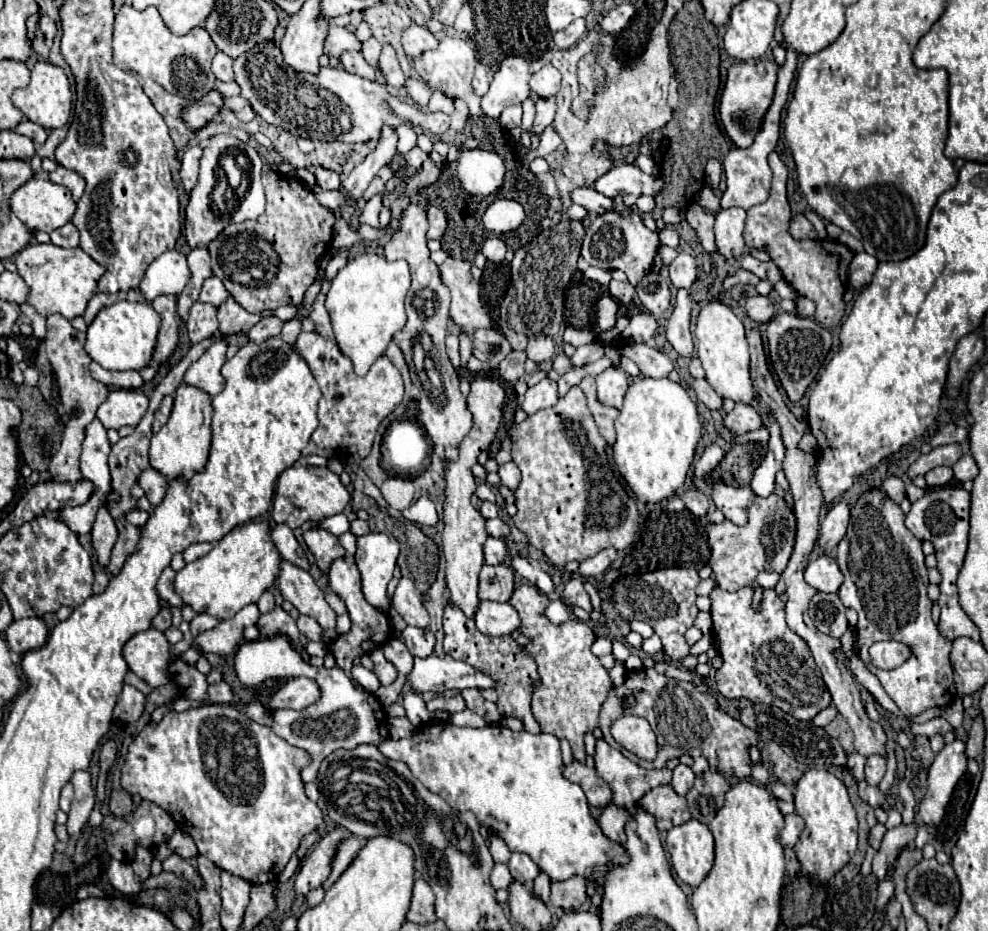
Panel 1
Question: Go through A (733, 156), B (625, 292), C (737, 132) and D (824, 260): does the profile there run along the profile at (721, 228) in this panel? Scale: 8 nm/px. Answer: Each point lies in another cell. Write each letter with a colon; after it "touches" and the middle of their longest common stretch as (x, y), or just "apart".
A: touches (735, 206)
B: apart
C: apart
D: touches (744, 232)

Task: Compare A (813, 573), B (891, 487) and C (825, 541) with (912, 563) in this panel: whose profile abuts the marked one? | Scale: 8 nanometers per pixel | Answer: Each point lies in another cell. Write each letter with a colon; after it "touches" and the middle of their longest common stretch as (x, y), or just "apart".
A: touches (840, 570)
B: touches (888, 497)
C: touches (846, 529)

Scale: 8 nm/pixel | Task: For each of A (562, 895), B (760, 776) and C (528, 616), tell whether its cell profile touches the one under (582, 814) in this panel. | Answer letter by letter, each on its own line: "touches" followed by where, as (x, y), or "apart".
A: touches (573, 875)
B: apart
C: touches (550, 733)

